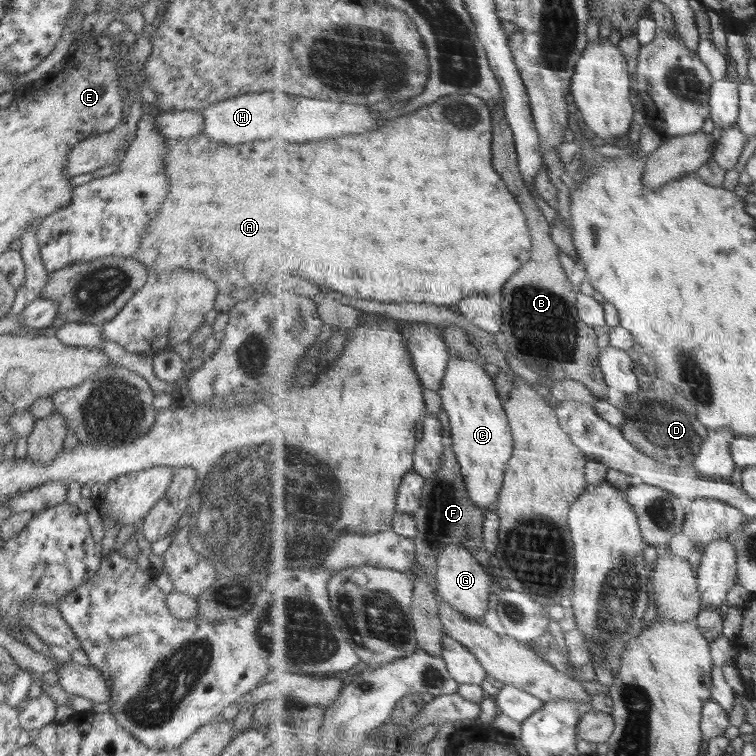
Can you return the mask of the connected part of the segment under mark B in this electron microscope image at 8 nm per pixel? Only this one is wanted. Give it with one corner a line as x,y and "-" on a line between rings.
496,102
489,104
495,121
495,166
512,192
520,196
520,204
528,216
534,240
532,259
512,278
512,282
508,282
508,288
502,290
506,294
506,320
502,331
509,345
509,352
550,381
574,379
583,382
595,398
610,398
611,388
601,367
603,349
598,346
600,336
596,334
597,328
582,320
579,294
563,266
562,251
552,240
550,222
546,220
524,180
515,133
508,121
506,108
502,110
500,106
496,106

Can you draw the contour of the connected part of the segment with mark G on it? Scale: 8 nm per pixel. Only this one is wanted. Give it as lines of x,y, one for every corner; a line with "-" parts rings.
450,544
438,560
438,574
434,579
436,590
453,608
463,613
468,619
484,623
486,614
490,612
490,596
492,596
492,580
486,566
476,554
464,545

